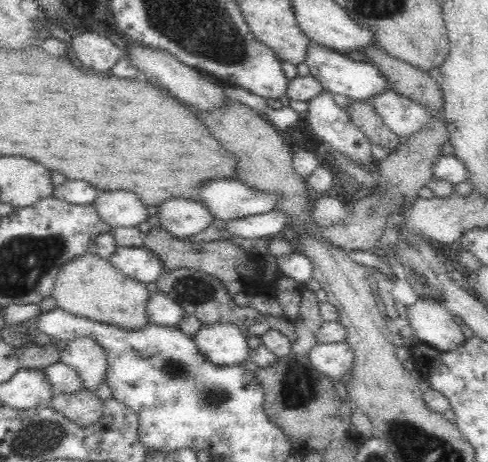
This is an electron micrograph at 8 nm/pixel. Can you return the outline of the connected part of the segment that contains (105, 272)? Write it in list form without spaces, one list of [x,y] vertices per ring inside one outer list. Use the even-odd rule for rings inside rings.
[[[86,252],[62,266],[51,296],[56,299],[56,306],[74,316],[111,324],[124,330],[140,330],[149,323],[146,304],[150,293],[146,285],[124,275],[109,259]]]

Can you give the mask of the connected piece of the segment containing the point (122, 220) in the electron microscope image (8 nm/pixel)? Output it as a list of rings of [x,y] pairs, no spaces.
[[[98,190],[93,202],[100,219],[110,227],[120,228],[138,227],[139,224],[147,222],[147,204],[138,199],[138,195],[127,190]]]

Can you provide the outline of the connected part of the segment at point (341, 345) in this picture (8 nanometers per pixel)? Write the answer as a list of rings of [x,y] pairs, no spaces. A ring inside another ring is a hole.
[[[344,339],[338,342],[318,343],[310,349],[312,365],[324,375],[337,379],[346,378],[354,364],[354,351]]]

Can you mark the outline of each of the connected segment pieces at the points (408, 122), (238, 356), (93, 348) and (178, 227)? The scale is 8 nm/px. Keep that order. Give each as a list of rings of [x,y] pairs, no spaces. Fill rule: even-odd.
[[[391,89],[367,102],[376,109],[390,130],[401,138],[417,133],[432,117],[425,106]]]
[[[230,323],[203,325],[193,335],[200,353],[218,366],[243,365],[248,360],[246,337],[242,329]]]
[[[77,336],[59,352],[59,360],[70,365],[82,379],[82,388],[96,391],[105,382],[107,352],[94,337]]]
[[[168,199],[157,207],[162,227],[170,235],[189,238],[213,224],[215,218],[210,209],[200,201],[190,199]]]

